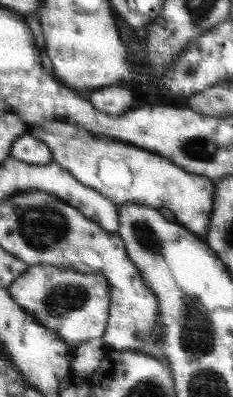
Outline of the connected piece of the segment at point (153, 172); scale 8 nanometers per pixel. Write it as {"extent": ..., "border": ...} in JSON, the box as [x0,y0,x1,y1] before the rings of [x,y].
{"extent":[32,121,215,237],"border":[[[52,121],[46,123],[46,125],[38,125],[32,135],[41,139],[50,148],[53,152],[54,163],[73,174],[78,182],[84,183],[88,187],[94,187],[94,190],[100,192],[105,198],[112,200],[118,206],[130,202],[131,204],[142,204],[158,210],[166,208],[175,215],[176,222],[179,225],[199,237],[202,237],[210,229],[215,200],[215,180],[198,173],[190,173],[170,159],[164,158],[162,155],[152,154],[142,147],[110,139],[106,135],[92,133],[92,131],[82,129],[82,127],[66,121]]]}

